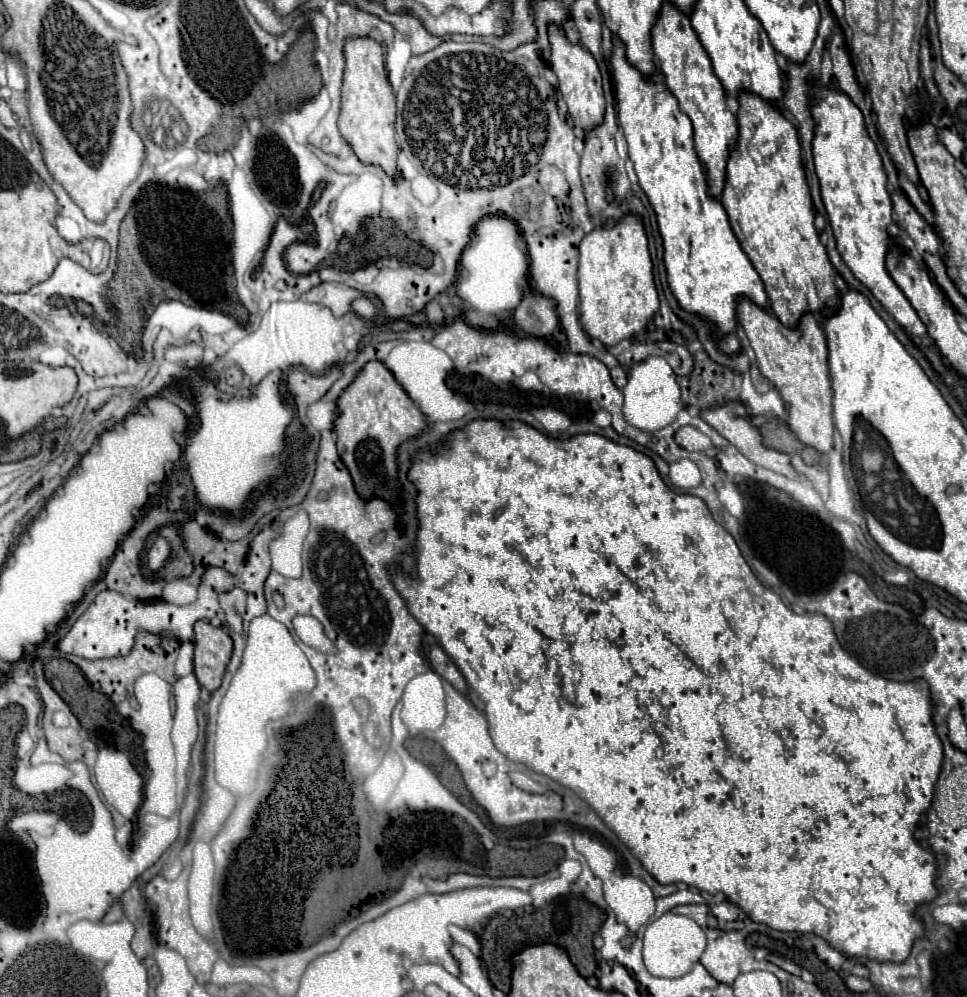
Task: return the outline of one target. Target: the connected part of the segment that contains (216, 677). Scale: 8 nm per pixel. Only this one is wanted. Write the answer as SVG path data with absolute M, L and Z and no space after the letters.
M196 622L194 626L194 672L198 682L214 692L222 684L222 676L232 656L232 638L224 628L216 628L210 622Z

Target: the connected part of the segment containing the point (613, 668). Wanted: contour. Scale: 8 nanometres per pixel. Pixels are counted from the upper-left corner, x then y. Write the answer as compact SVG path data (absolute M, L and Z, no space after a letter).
M474 420L464 430L456 430L450 436L450 442L444 452L438 456L432 456L430 452L420 452L414 458L414 468L410 468L410 480L416 482L420 494L416 498L418 506L418 540L416 540L416 574L404 576L402 572L396 572L392 576L396 590L404 596L410 614L424 626L424 630L432 636L436 636L442 642L442 648L446 654L454 660L454 664L460 668L462 676L466 678L468 686L478 694L478 698L486 704L486 718L490 724L490 736L496 744L496 748L510 760L524 764L532 772L544 774L552 778L554 782L560 782L562 786L576 792L578 798L586 800L594 808L594 812L602 818L602 822L616 832L620 842L624 842L630 852L642 862L642 868L660 884L676 884L684 882L692 888L698 888L700 892L718 894L722 892L732 904L736 904L740 910L746 912L746 916L754 922L766 924L780 932L802 932L802 934L814 934L826 940L832 948L842 952L844 956L856 958L864 956L874 962L906 962L910 956L910 950L914 946L914 940L924 936L924 922L916 918L916 908L920 904L932 902L938 896L936 888L936 856L930 850L922 850L922 846L916 842L914 832L916 826L922 820L922 814L928 812L932 804L934 784L938 780L944 752L942 742L936 734L936 726L932 722L934 704L930 698L928 684L918 678L912 682L894 682L888 678L882 678L878 674L872 674L868 668L864 668L854 656L850 656L838 642L834 634L832 622L824 614L794 614L790 608L784 606L782 598L772 592L770 588L762 586L758 578L748 568L746 560L742 558L734 538L716 522L712 520L710 510L706 508L704 500L688 494L674 494L660 478L654 462L644 456L642 452L636 452L630 446L616 444L604 436L596 434L578 434L570 440L556 440L550 436L544 436L542 432L534 430L532 426L512 420L512 422L498 422L498 420Z

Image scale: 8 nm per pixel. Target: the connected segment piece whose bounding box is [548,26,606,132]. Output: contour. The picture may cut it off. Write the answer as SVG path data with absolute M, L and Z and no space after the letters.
M550 26L548 32L550 32L550 44L552 44L552 64L550 64L550 68L554 70L554 74L558 78L560 94L562 94L564 102L568 104L570 122L584 132L594 130L596 126L602 124L604 108L606 108L598 64L588 54L588 50L584 50L582 46L572 46L568 42L568 38L556 26Z

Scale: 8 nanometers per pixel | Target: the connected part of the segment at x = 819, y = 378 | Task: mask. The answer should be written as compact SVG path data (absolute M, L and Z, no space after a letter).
M740 300L738 322L744 328L758 358L758 370L768 382L774 384L784 404L788 406L790 430L804 446L828 454L834 448L832 386L828 374L828 344L816 316L804 314L800 326L796 330L790 330L768 310L752 304L750 300Z

